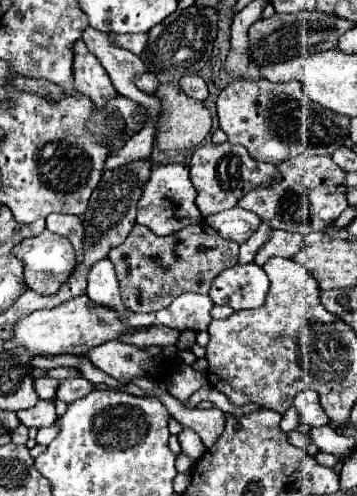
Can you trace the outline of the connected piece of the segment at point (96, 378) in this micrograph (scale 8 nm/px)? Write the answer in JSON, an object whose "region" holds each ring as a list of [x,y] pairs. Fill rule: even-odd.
{"region":[[[50,356],[50,358],[38,358],[38,362],[34,362],[34,366],[38,366],[40,370],[50,370],[50,368],[58,368],[58,366],[74,366],[82,372],[82,376],[86,376],[90,382],[94,384],[106,384],[110,388],[114,388],[114,384],[118,382],[116,378],[104,374],[102,370],[98,370],[86,356]]]}

